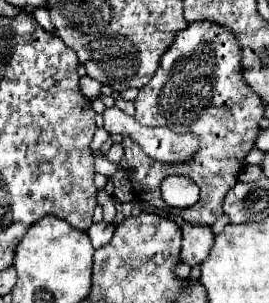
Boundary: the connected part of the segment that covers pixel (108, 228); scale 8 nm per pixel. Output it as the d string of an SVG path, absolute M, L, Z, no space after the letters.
M102 221L102 223L94 223L90 229L88 229L88 235L90 235L90 239L92 239L92 245L96 247L96 249L100 249L100 247L104 247L104 245L108 245L108 241L112 239L112 233L116 231L116 223L106 223L106 221Z

